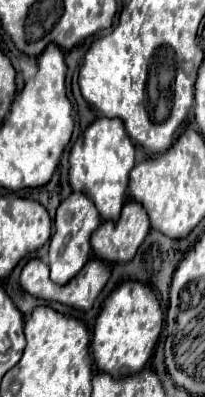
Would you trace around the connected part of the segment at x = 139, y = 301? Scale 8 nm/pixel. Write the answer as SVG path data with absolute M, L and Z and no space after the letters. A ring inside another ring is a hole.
M140 281L120 283L106 297L94 325L91 339L92 357L98 371L108 373L110 377L116 379L138 373L152 357L160 331L162 331L162 309L152 289L148 289L148 285L140 285Z

